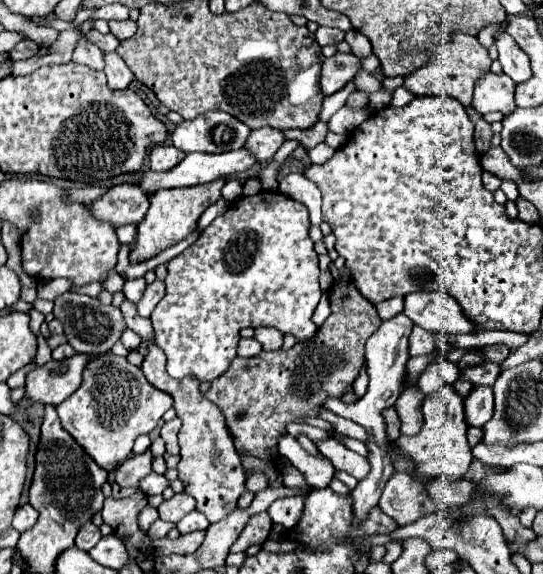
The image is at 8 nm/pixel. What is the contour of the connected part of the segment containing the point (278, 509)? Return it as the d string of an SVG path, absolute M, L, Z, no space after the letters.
M307 494L303 496L295 496L295 498L279 498L269 506L269 516L273 520L273 524L281 524L283 528L293 528L299 518L301 518L301 510L303 510L303 500Z

